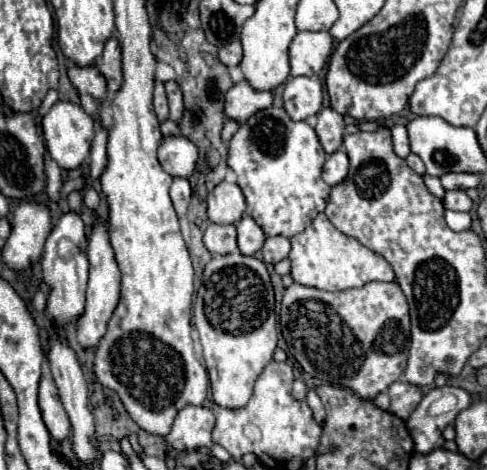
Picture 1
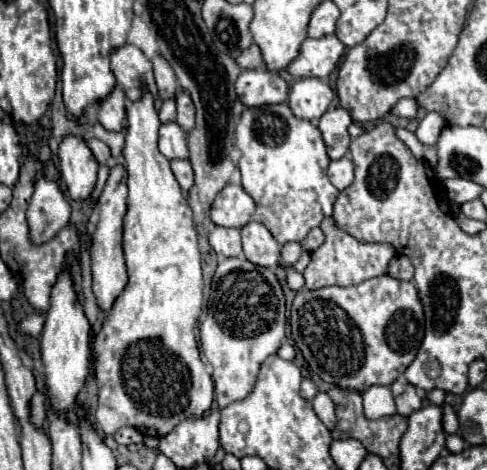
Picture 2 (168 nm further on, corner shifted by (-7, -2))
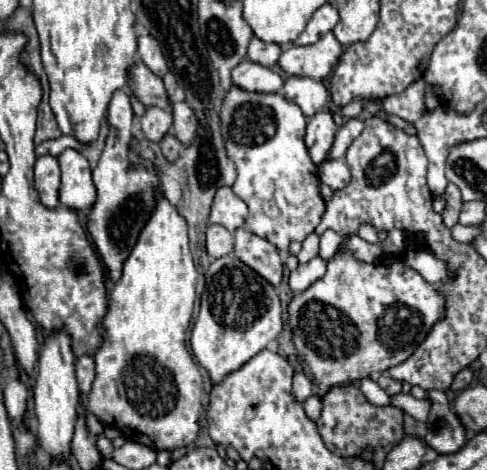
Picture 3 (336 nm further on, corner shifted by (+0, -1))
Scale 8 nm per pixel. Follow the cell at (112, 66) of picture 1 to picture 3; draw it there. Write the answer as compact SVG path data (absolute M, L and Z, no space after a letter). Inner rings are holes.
M139 62L131 70L131 92L145 104L145 106L159 106L163 110L171 108L171 100L163 86L163 80L149 72L149 68Z

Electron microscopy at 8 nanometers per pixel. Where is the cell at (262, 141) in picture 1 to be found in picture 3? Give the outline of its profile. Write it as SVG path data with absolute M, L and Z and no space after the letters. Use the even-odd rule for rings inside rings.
M233 84L223 98L219 118L227 156L237 166L233 192L249 208L245 228L269 240L279 252L285 252L293 240L303 242L321 222L325 202L319 194L317 166L303 142L307 118L301 108L277 92L245 92Z

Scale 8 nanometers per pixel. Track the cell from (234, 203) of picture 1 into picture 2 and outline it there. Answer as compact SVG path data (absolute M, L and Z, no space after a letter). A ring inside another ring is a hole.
M226 185L212 203L210 217L216 225L244 227L254 213L254 199L242 185Z

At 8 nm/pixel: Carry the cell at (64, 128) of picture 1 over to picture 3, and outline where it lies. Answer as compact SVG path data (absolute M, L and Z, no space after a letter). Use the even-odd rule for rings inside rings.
M67 148L59 154L61 166L61 188L59 188L59 202L69 210L89 210L95 204L95 186L91 180L91 168L87 158Z

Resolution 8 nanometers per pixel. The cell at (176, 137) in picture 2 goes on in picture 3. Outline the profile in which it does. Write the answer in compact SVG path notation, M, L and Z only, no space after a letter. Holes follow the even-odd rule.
M147 106L145 114L141 116L141 128L145 132L145 138L151 142L159 142L169 132L171 124L173 124L171 112L157 106Z

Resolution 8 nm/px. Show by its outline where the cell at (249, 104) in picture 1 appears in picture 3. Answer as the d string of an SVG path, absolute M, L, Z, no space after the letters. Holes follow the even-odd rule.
M243 60L233 70L233 84L237 84L243 90L249 92L279 92L283 88L283 78L269 70L267 66L261 66L251 60Z

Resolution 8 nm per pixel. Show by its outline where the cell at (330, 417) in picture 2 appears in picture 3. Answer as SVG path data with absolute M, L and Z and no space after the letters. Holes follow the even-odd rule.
M313 394L311 398L307 398L307 400L303 402L303 410L305 410L305 414L307 414L307 418L309 418L309 420L317 422L317 420L319 420L319 416L321 416L321 410L323 410L321 400Z

